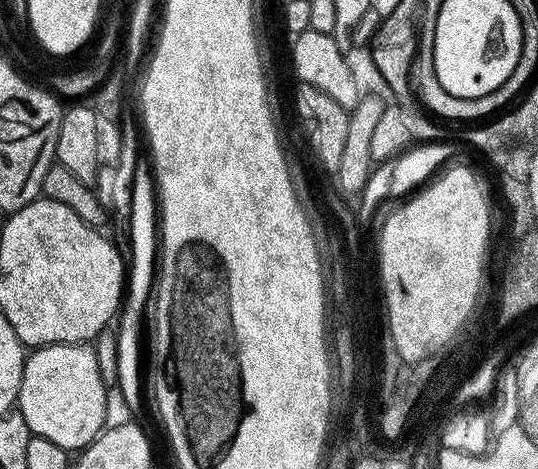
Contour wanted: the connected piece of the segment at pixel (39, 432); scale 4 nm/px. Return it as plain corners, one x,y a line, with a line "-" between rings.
91,344
45,345
33,348
27,354
22,371
18,411
35,436
50,439
50,443
58,443
58,447
69,451
82,451
105,428
104,416
108,413
107,392
109,390
98,371
96,351

